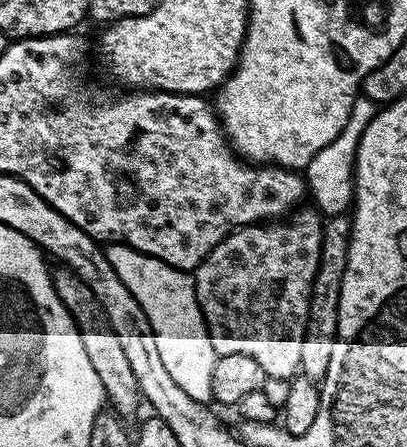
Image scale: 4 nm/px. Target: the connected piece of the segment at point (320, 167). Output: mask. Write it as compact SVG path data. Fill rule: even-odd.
M363 95L357 96L352 105L350 115L342 127L342 131L314 159L310 159L306 170L306 189L313 197L315 208L319 210L325 218L339 217L349 212L354 201L354 174L356 172L356 152L358 143L366 131L366 127L372 122L373 117L378 112L377 102L371 101Z

